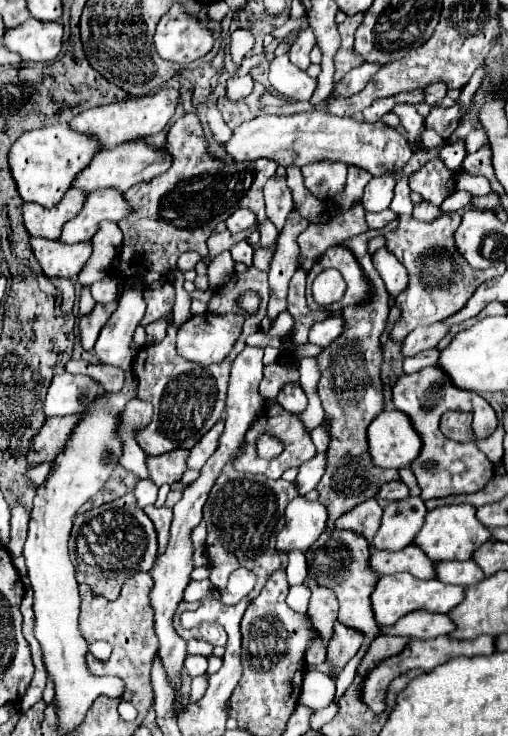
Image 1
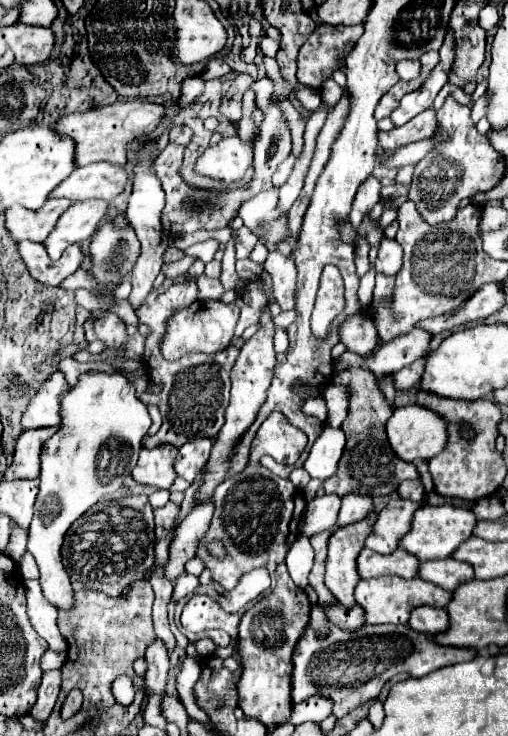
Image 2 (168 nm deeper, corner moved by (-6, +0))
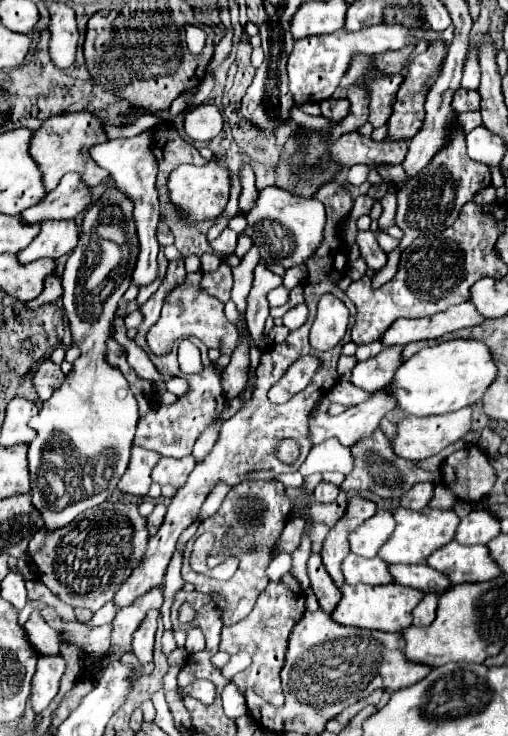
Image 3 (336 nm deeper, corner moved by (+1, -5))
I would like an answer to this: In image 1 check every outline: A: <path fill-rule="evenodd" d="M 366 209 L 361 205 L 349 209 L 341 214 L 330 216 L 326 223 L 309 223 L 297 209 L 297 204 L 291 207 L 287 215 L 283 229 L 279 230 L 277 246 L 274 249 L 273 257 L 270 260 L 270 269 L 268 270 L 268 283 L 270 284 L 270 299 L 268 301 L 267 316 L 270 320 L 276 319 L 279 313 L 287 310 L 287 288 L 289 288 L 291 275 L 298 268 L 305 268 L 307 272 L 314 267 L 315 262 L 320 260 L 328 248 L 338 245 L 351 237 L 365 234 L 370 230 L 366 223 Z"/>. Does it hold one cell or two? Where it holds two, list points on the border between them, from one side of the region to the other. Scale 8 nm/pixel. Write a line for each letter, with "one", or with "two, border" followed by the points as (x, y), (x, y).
A: two, border (309, 223), (296, 239), (300, 246), (299, 267)

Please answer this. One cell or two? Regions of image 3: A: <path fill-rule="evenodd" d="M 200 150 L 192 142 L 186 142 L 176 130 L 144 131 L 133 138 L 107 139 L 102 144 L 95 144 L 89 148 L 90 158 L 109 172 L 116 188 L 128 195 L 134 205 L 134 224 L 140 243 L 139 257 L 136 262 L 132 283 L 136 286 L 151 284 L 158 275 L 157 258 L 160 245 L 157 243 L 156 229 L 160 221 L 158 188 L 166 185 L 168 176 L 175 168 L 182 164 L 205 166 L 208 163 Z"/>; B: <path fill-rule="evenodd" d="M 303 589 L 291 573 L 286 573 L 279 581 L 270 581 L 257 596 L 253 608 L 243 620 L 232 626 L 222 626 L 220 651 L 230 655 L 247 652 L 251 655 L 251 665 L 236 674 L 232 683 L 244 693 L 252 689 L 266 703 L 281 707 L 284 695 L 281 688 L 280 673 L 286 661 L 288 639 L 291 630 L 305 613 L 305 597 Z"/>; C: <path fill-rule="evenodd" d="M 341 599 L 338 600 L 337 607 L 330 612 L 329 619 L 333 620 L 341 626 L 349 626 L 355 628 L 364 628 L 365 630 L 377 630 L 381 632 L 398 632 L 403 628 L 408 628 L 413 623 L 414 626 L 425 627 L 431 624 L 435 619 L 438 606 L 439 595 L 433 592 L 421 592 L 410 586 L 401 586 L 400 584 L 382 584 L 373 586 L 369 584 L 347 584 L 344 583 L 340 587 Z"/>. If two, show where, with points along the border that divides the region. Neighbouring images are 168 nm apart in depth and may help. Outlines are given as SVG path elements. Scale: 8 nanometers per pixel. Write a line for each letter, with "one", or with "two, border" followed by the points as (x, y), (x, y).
A: two, border (153, 131), (151, 148), (157, 164), (155, 175), (155, 186), (157, 188)
B: one
C: two, border (424, 593), (412, 610), (412, 622)

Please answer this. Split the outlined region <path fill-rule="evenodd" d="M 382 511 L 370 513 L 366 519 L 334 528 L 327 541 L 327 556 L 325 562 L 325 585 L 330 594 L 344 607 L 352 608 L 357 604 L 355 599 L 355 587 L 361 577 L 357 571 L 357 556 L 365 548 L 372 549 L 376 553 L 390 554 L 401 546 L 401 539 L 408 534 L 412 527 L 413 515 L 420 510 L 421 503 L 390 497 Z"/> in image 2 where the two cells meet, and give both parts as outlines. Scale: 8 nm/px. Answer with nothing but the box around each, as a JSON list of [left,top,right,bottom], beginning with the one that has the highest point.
[[365,496,423,554],[325,512,377,608]]

